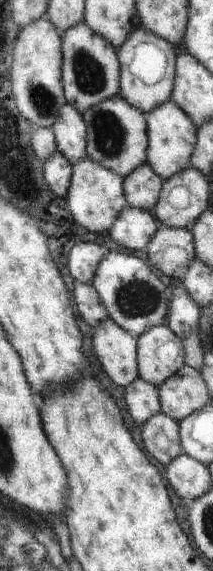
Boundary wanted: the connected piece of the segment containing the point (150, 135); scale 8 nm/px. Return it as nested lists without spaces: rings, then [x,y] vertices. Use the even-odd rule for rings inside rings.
[[[172,101],[164,102],[151,109],[145,116],[147,146],[145,163],[160,177],[167,180],[180,170],[189,167],[189,159],[192,155],[195,142],[195,130],[193,123],[185,113],[176,107]]]

